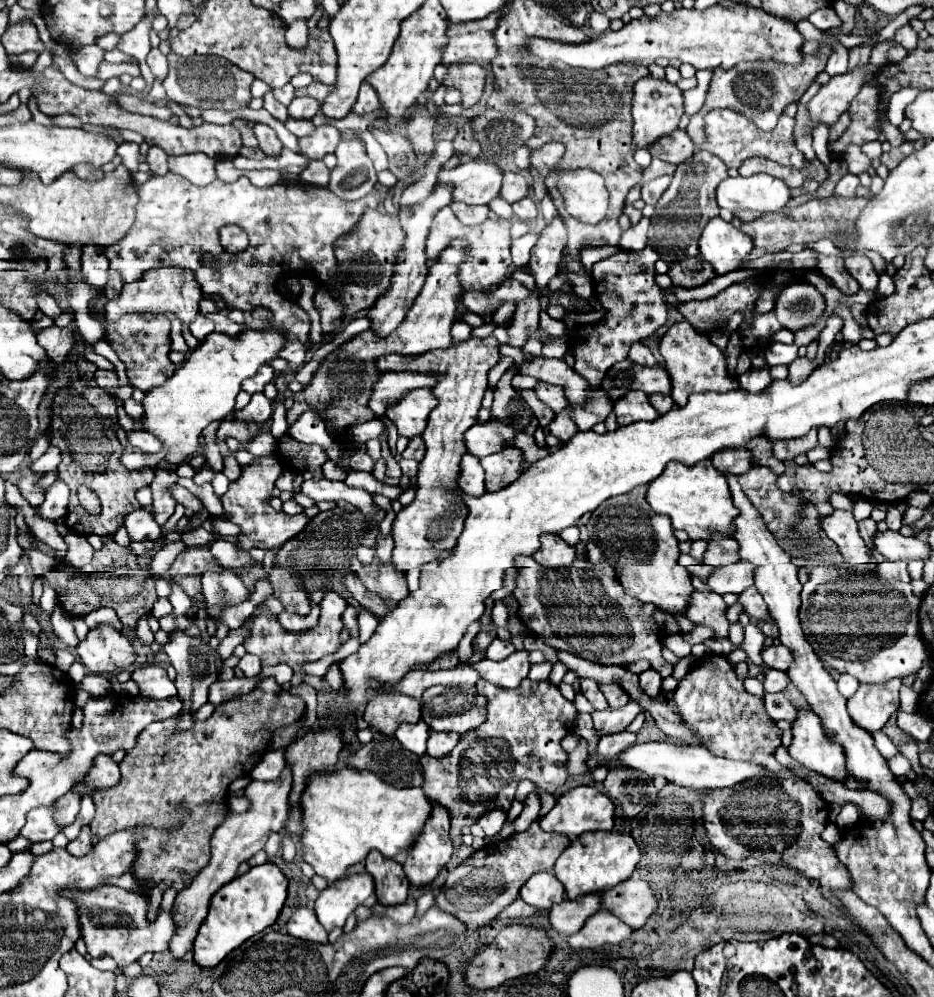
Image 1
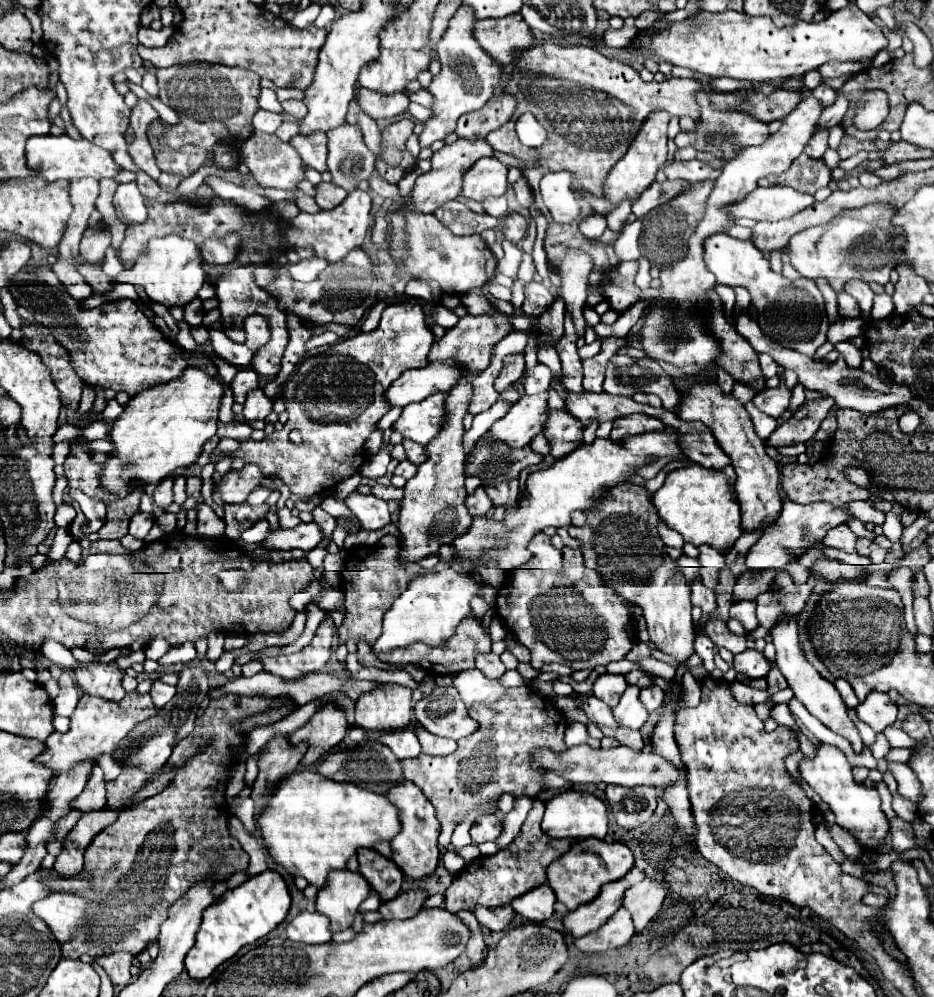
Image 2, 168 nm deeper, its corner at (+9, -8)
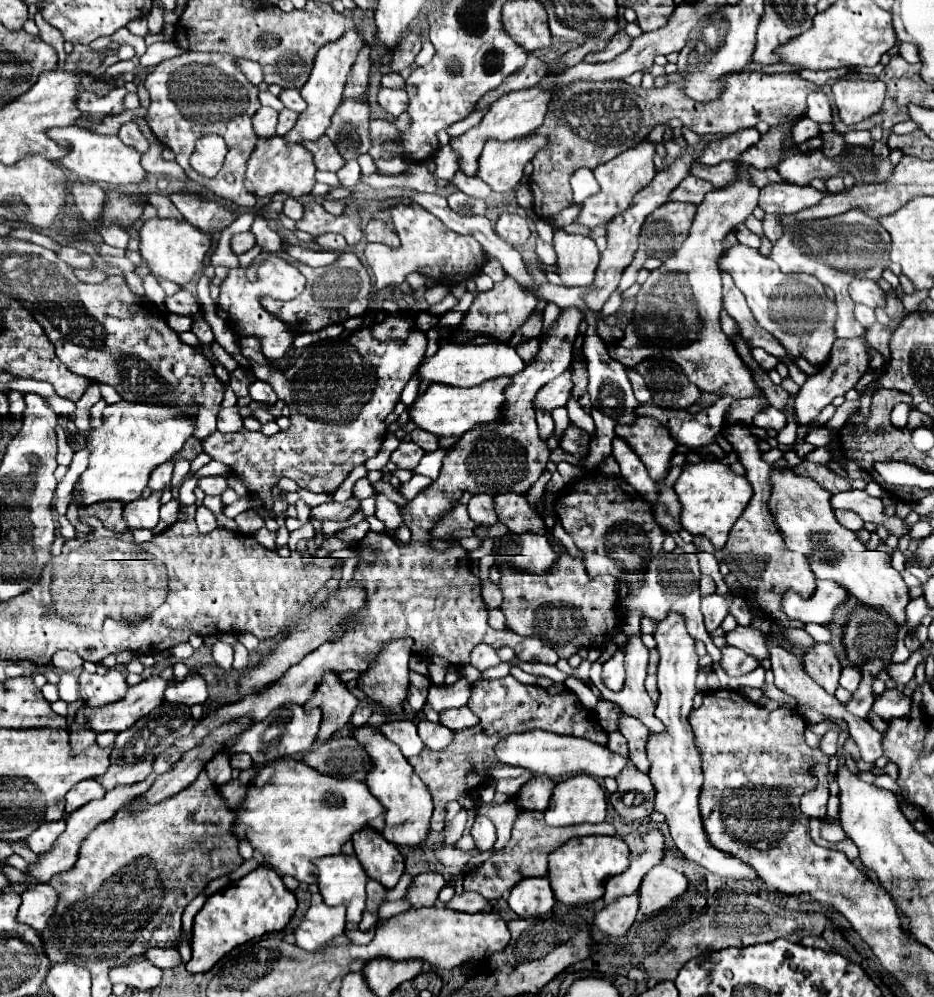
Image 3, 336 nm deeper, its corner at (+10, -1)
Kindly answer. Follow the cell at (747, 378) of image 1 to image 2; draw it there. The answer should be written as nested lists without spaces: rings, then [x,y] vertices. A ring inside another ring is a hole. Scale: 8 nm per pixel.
[[[752,401],[745,404],[745,408],[752,416],[752,422],[756,426],[756,434],[762,440],[767,440],[770,434],[778,427],[776,419],[766,415],[764,412],[760,412]]]

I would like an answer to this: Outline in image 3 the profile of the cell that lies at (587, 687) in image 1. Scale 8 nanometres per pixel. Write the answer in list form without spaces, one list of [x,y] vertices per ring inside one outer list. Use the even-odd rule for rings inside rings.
[[[623,715],[619,721],[619,731],[627,737],[629,741],[629,753],[631,761],[635,767],[643,773],[649,771],[649,759],[647,759],[647,741],[649,741],[649,729],[639,723],[639,719]]]

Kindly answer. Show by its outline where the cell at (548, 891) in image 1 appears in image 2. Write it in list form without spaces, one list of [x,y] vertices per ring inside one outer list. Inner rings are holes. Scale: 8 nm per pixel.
[[[544,884],[544,886],[536,886],[530,892],[516,898],[512,902],[512,908],[522,918],[540,924],[540,922],[544,922],[544,920],[548,920],[552,916],[554,902],[556,902],[556,896],[554,896],[552,888],[548,884]]]

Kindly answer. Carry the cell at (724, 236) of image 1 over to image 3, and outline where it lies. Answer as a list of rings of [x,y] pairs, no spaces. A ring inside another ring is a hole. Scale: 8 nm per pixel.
[[[737,245],[725,251],[719,259],[719,267],[729,273],[735,285],[747,297],[747,303],[765,331],[771,331],[775,339],[785,347],[791,359],[807,359],[815,367],[827,363],[831,347],[837,339],[835,335],[835,317],[837,307],[827,299],[825,287],[819,279],[805,273],[781,273],[771,259],[763,257],[757,249]]]

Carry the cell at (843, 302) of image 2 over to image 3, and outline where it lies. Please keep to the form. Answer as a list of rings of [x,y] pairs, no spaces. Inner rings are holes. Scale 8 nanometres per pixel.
[[[855,305],[855,317],[857,321],[867,329],[871,327],[877,319],[875,319],[875,311],[871,307],[863,307],[863,305]]]

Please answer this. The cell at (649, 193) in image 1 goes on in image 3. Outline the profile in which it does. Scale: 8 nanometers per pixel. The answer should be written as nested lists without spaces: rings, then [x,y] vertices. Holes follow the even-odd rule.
[[[689,175],[683,183],[679,183],[679,187],[671,193],[671,201],[685,201],[685,203],[693,203],[699,205],[703,201],[703,197],[715,191],[715,185],[709,181],[703,181],[695,175]]]

